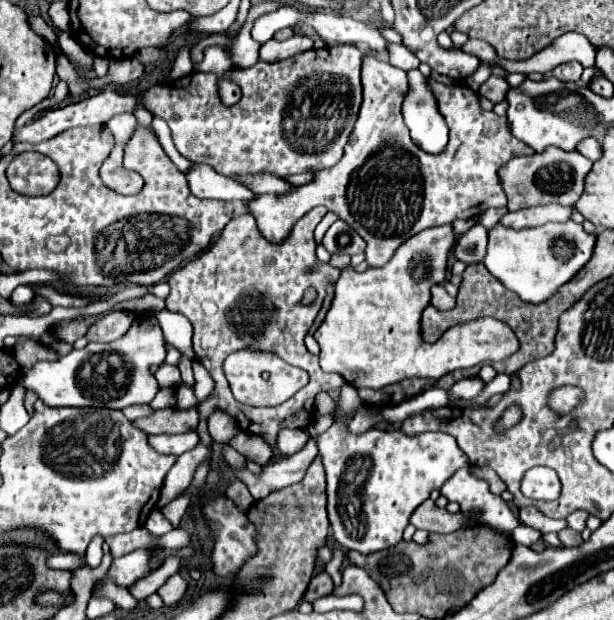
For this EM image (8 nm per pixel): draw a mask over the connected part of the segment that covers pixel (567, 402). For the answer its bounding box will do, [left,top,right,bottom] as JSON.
[548,385,584,415]

